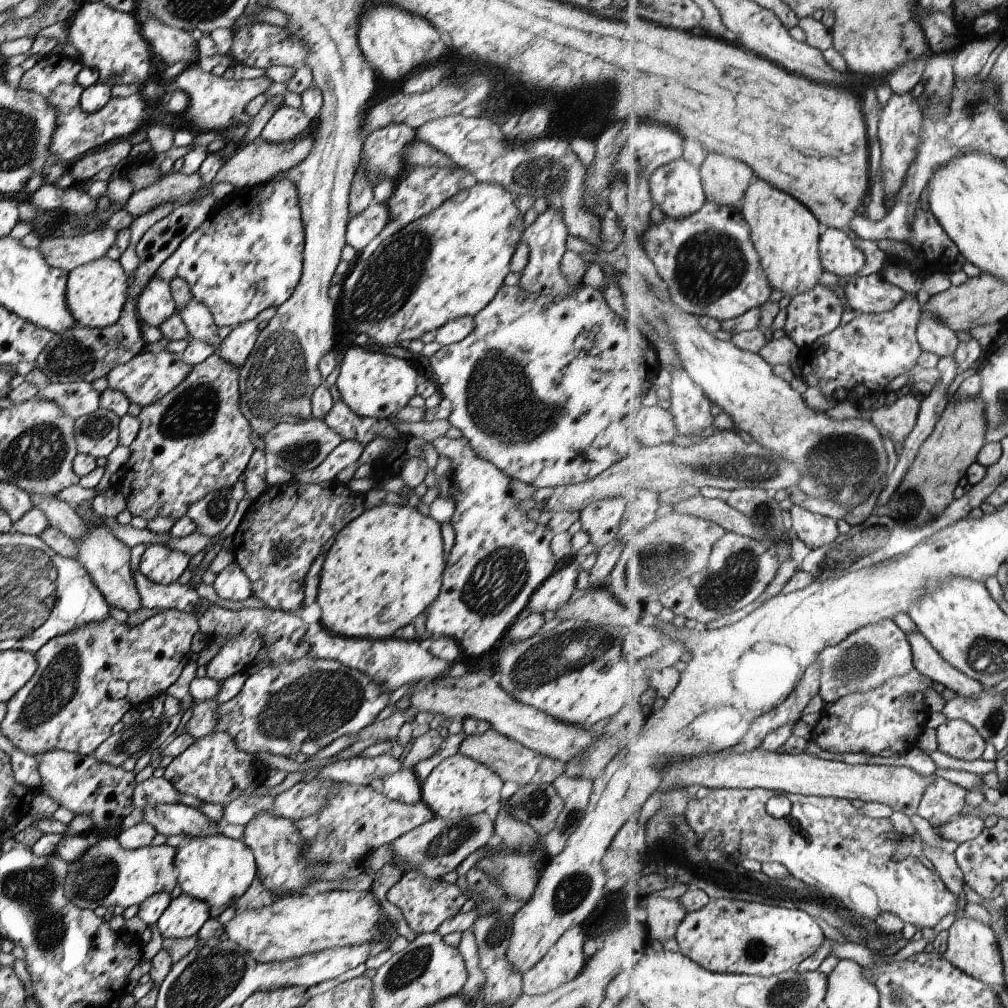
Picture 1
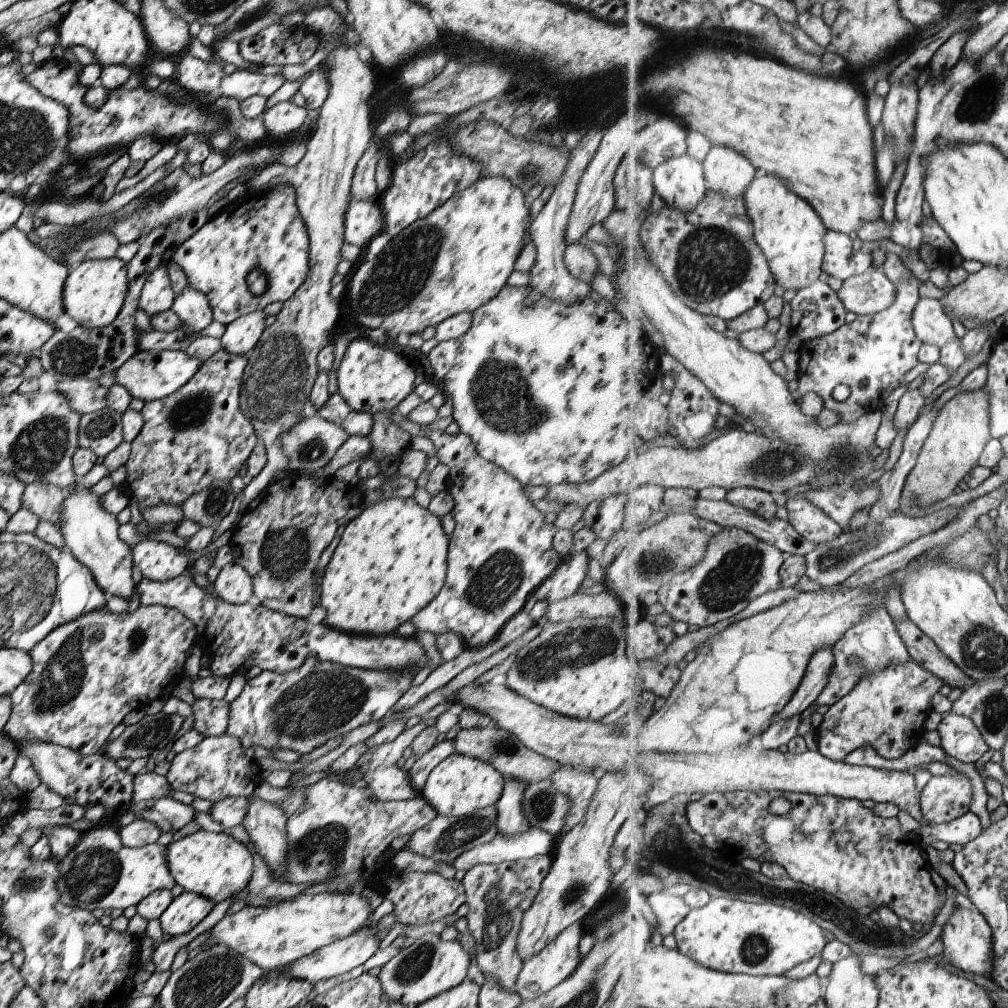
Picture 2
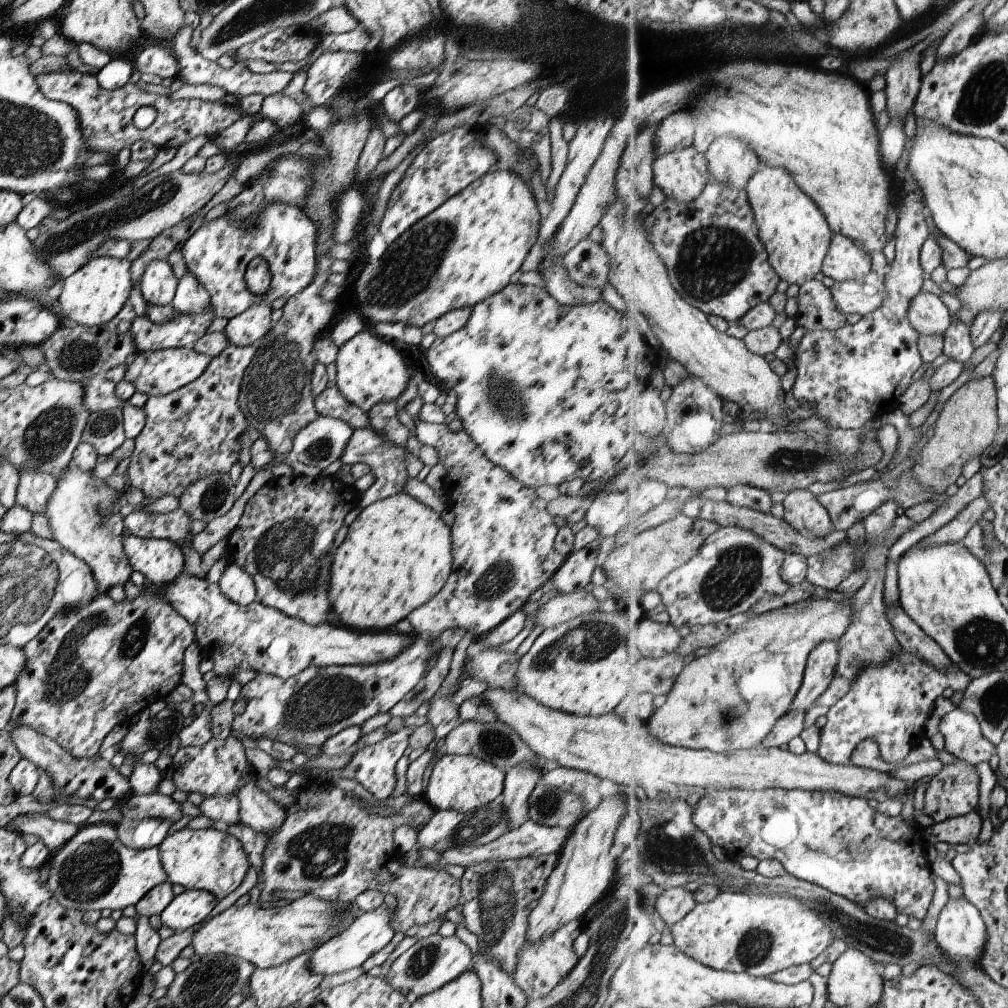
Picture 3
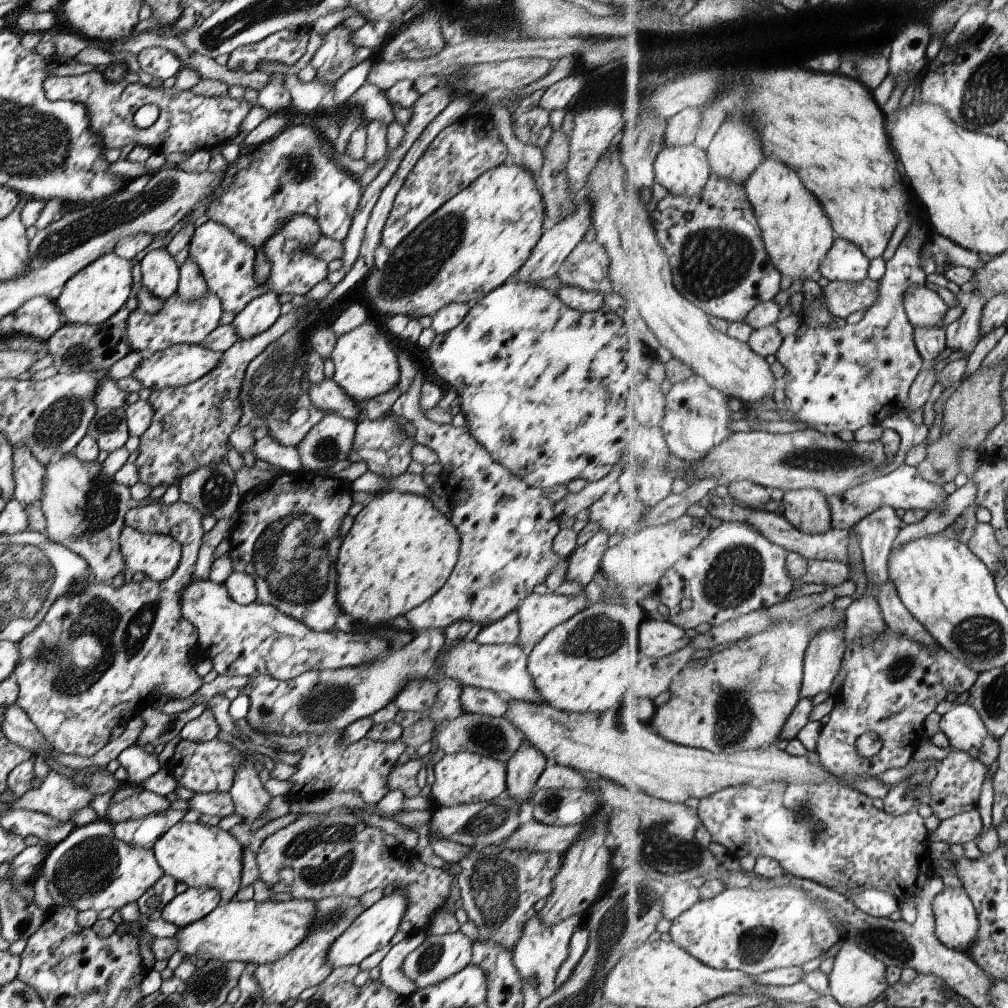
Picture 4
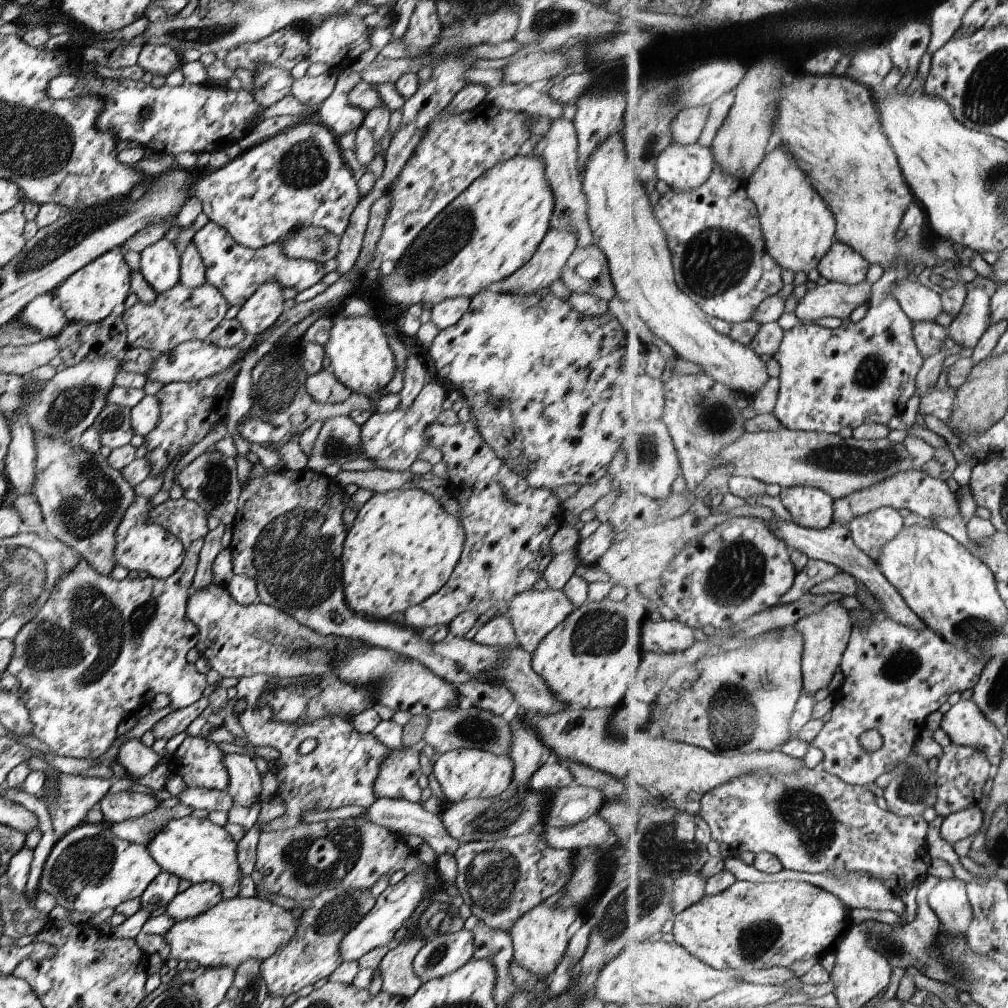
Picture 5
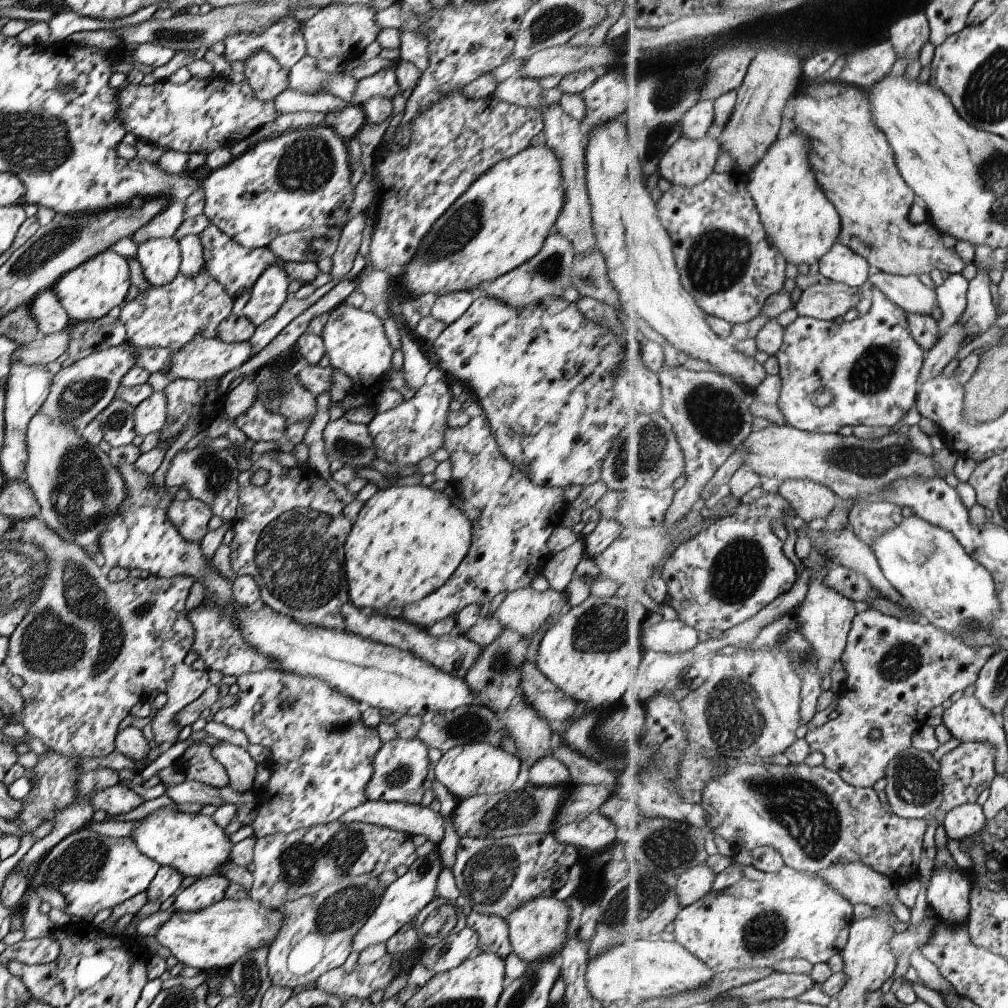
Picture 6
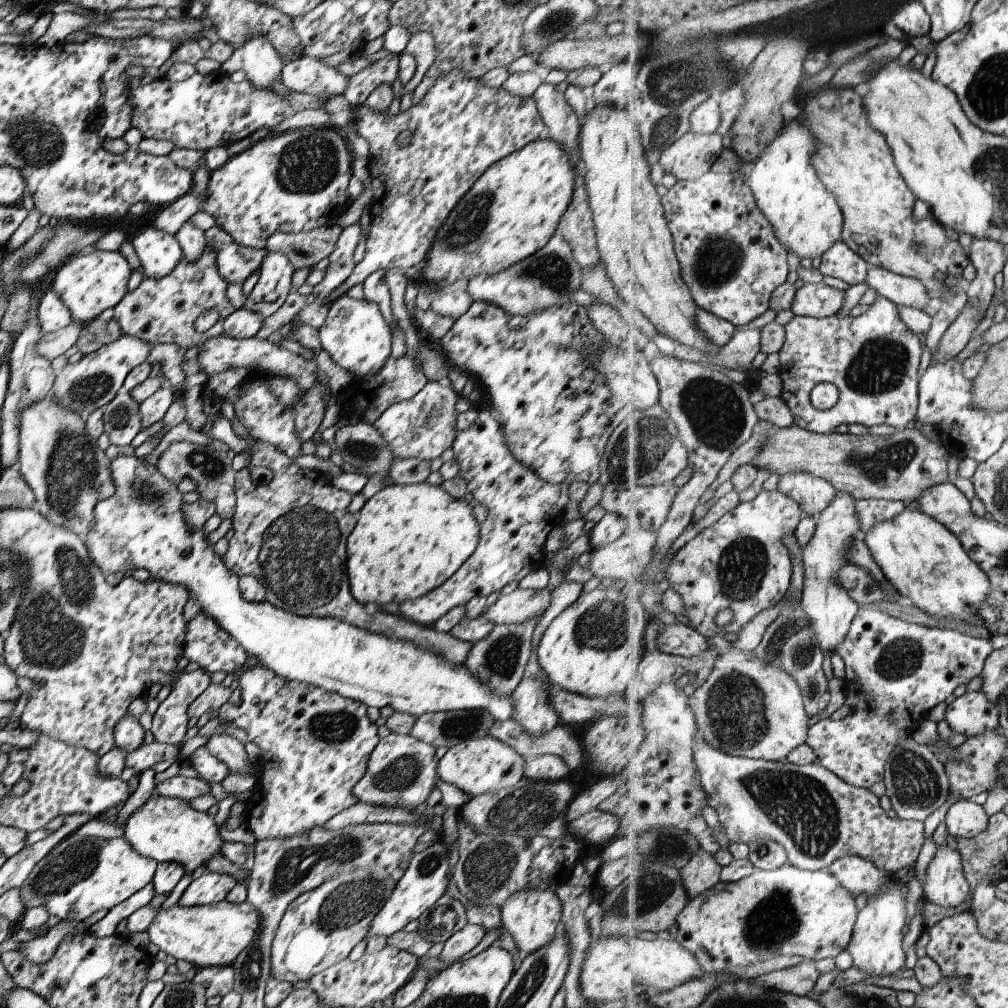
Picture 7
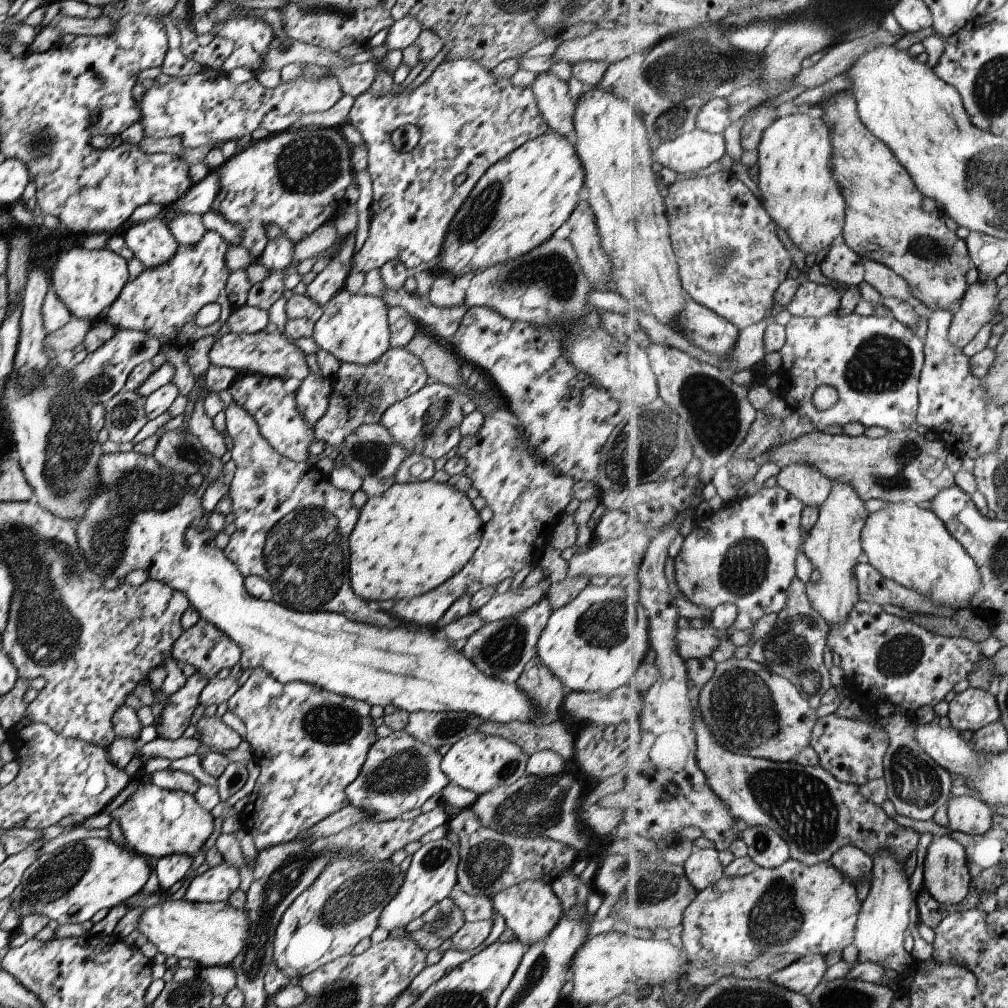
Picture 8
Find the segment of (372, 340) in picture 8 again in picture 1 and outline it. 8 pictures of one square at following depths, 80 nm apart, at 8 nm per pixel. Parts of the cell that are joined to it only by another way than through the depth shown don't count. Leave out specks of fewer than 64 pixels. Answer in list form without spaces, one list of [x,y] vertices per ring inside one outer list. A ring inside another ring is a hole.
[[[353,346],[346,350],[341,358],[335,386],[341,402],[351,409],[353,414],[363,418],[388,420],[413,398],[418,381],[419,376],[412,370],[409,362]]]

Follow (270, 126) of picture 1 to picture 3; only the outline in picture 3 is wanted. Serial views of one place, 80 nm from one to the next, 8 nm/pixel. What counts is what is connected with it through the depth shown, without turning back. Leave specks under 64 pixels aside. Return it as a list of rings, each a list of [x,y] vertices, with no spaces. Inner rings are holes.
[[[282,92],[267,95],[262,101],[257,117],[270,120],[277,129],[291,126],[300,118],[299,104]]]

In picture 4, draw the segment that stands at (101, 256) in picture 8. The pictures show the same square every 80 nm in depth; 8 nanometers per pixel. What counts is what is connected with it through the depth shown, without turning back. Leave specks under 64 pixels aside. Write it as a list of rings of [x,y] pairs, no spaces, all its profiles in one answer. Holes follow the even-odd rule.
[[[179,221],[171,227],[171,230],[159,240],[151,241],[143,250],[135,254],[132,259],[118,257],[115,253],[99,255],[93,262],[87,264],[71,275],[63,285],[63,289],[54,301],[54,305],[64,323],[81,323],[86,325],[100,325],[110,316],[113,316],[124,305],[129,289],[131,288],[131,266],[138,263],[148,252],[159,247],[166,247],[171,238],[177,234],[184,225]]]

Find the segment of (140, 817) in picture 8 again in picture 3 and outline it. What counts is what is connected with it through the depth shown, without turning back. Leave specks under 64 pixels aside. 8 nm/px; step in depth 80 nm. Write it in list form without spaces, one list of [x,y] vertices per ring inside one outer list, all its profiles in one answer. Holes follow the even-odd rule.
[[[183,828],[165,837],[157,848],[169,883],[179,884],[185,890],[197,889],[211,893],[217,901],[241,884],[250,867],[241,843],[226,831],[211,828],[191,831]]]

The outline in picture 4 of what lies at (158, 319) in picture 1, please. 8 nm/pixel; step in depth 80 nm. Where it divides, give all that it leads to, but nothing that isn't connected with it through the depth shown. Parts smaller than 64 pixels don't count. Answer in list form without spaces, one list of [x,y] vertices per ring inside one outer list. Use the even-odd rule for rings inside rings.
[[[166,248],[151,250],[138,263],[142,288],[149,294],[164,301],[176,292],[178,267]]]

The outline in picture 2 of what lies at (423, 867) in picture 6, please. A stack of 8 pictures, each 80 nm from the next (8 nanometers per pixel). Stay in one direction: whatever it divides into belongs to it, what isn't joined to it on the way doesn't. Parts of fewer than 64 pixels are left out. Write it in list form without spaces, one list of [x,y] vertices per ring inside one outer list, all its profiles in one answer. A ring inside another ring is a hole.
[[[369,923],[367,927],[363,927],[361,930],[355,931],[355,934],[350,934],[349,937],[336,940],[331,944],[318,948],[315,952],[311,952],[306,957],[298,958],[295,962],[290,962],[288,965],[282,967],[282,972],[286,973],[289,979],[299,979],[300,981],[307,981],[308,983],[316,983],[317,981],[328,979],[331,977],[338,977],[343,972],[350,971],[355,966],[362,965],[367,958],[373,956],[377,950],[378,944],[374,935],[377,932],[377,928],[372,929],[372,933],[369,931]]]

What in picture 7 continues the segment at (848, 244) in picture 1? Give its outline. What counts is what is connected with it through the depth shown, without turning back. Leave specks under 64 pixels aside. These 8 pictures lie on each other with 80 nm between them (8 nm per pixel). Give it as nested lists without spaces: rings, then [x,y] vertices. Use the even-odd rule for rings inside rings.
[[[842,240],[822,256],[819,267],[826,280],[845,287],[865,283],[870,269],[871,264]]]

